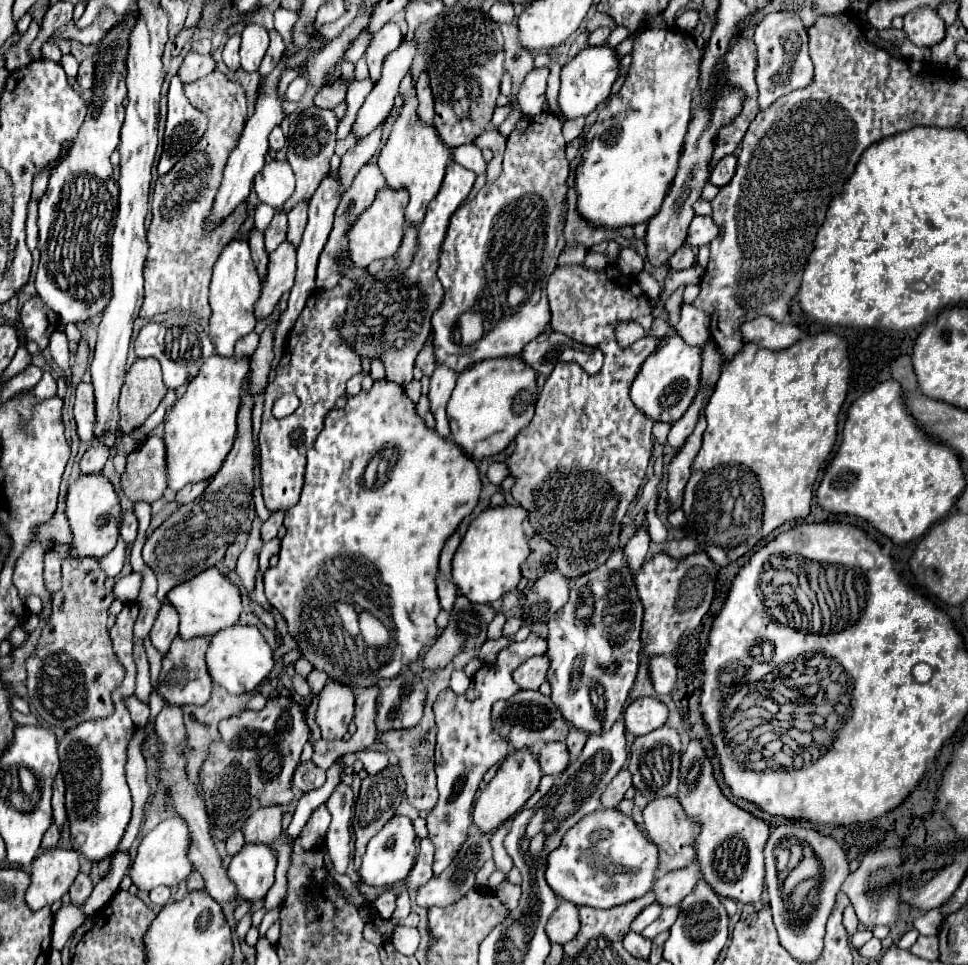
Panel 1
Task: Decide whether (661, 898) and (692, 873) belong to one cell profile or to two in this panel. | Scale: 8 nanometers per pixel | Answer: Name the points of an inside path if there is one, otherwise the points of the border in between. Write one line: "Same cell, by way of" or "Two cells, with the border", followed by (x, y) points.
Same cell, by way of (666, 898)

